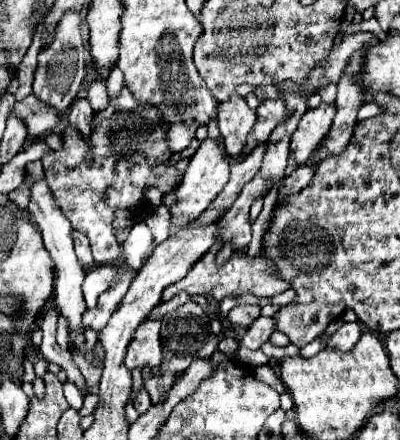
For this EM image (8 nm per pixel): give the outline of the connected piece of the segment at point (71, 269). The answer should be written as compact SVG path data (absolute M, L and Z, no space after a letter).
M39 181L31 187L31 203L29 203L29 211L35 219L35 223L39 225L41 229L41 235L43 235L43 243L45 243L45 249L51 253L51 259L55 263L55 303L59 307L59 313L61 317L69 317L65 319L67 321L67 327L69 327L69 333L71 333L71 339L73 339L73 347L75 349L83 349L85 345L85 337L81 333L81 317L85 313L85 301L83 301L83 293L81 293L81 283L85 279L85 269L83 265L77 261L75 257L75 251L73 251L73 237L71 237L71 223L67 221L67 217L61 213L61 209L57 207L55 203L55 197L51 195L51 189L45 181Z

